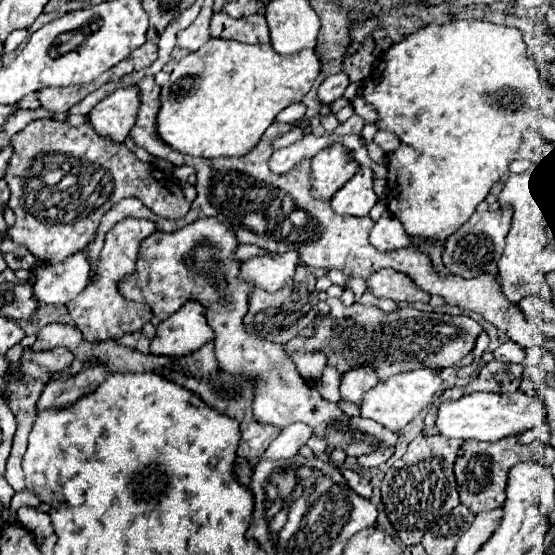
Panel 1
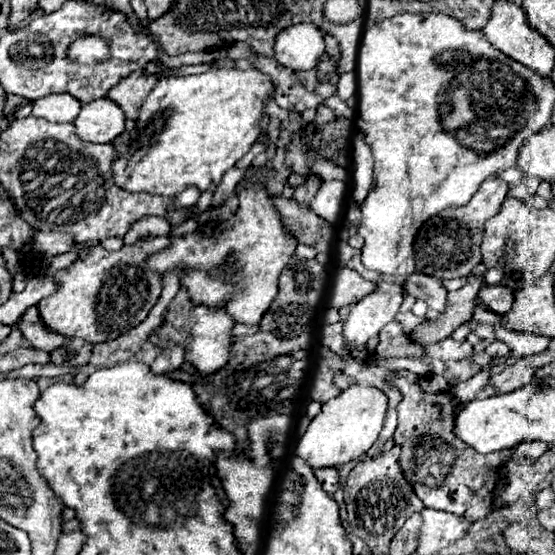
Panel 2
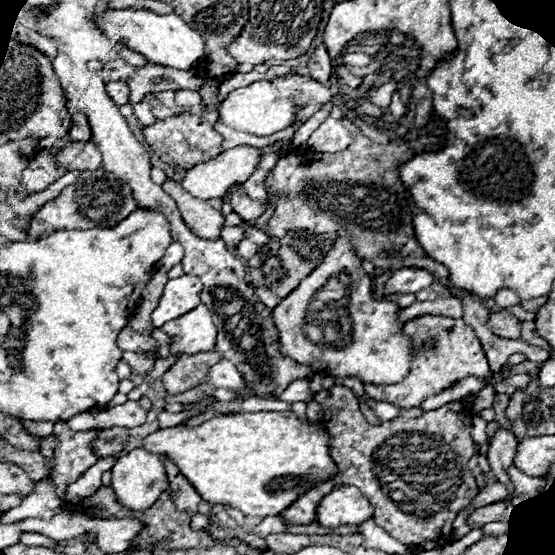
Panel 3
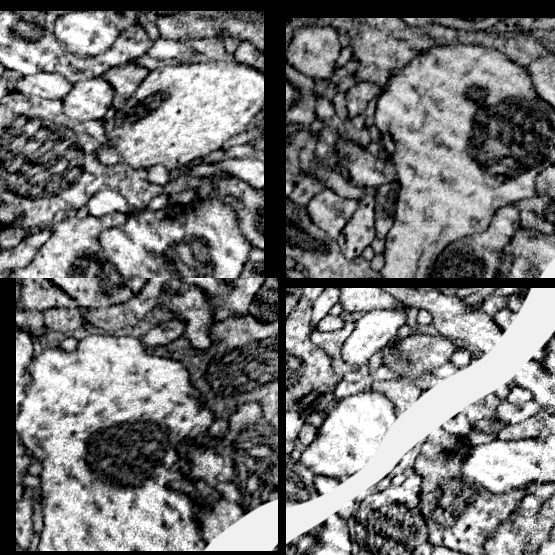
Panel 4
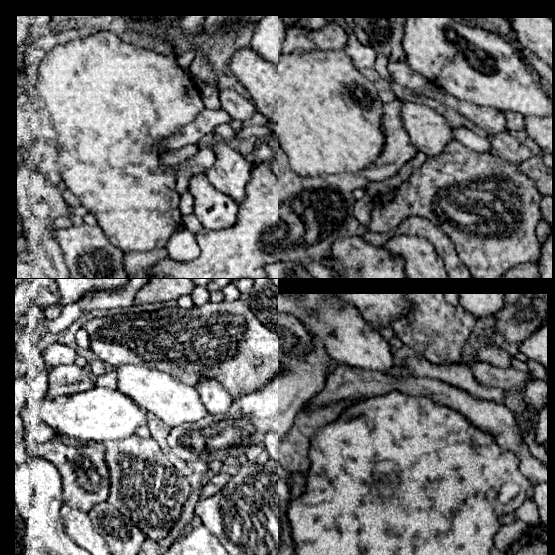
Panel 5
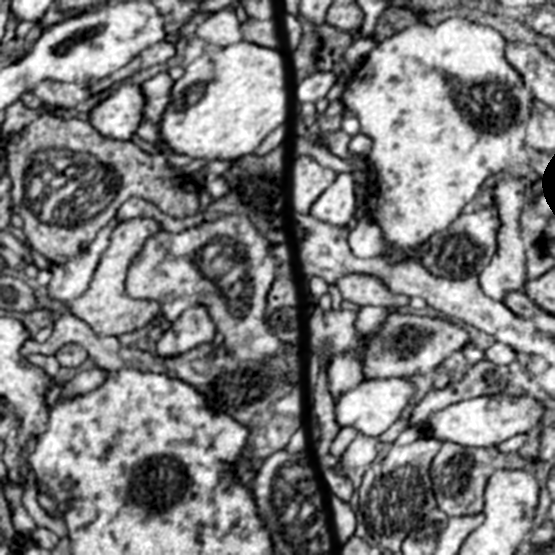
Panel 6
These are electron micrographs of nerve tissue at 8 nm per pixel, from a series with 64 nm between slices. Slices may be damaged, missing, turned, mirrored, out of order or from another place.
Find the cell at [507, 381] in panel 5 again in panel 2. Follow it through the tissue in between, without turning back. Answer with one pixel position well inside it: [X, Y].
[76, 353]

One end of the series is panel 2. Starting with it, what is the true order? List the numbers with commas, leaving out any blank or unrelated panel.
2, 4, 3, 6, 1, 5

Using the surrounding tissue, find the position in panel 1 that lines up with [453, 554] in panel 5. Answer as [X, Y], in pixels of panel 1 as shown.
[93, 538]

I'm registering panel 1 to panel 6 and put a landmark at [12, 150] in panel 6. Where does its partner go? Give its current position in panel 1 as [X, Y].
[7, 151]

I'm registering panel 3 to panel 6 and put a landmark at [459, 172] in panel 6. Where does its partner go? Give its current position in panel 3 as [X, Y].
[53, 265]

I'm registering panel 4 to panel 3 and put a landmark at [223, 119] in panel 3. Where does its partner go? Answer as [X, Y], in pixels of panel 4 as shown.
[389, 392]

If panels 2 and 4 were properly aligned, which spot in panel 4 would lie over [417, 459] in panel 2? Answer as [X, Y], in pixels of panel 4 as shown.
[428, 494]

